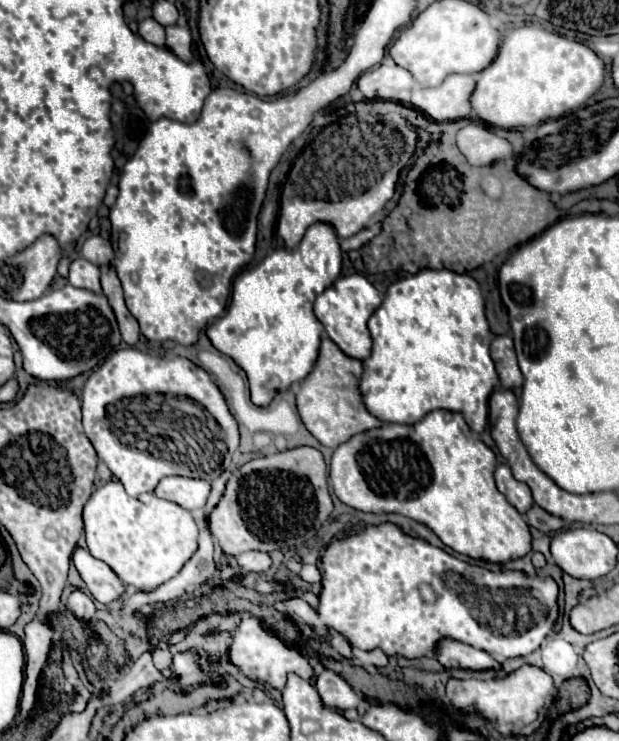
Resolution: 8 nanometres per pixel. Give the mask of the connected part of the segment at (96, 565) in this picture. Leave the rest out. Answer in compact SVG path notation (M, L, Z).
M76 545L72 553L72 563L80 571L94 599L98 599L100 603L108 605L126 591L124 583L114 575L114 571L110 571L110 567L104 561L92 557L88 549Z

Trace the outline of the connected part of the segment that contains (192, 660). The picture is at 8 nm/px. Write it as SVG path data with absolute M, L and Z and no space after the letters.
M190 649L190 651L182 651L182 655L174 655L172 661L172 675L170 675L170 683L174 685L176 691L194 691L200 685L218 685L218 687L226 687L226 679L214 671L206 671L200 667L198 663L198 651Z

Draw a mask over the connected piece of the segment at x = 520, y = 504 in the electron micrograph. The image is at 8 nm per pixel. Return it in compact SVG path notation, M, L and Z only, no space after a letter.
M500 465L494 473L496 477L496 487L498 491L508 499L508 503L520 513L524 515L532 505L534 505L534 499L532 499L532 491L526 483L520 483L512 477L512 471L508 465Z

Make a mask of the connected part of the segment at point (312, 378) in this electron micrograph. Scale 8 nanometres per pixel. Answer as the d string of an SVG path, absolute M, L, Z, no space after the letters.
M324 337L314 369L300 381L300 391L296 393L296 405L302 423L322 445L334 449L346 439L350 439L350 435L382 425L376 417L372 417L366 411L360 399L358 393L360 375L362 375L362 361L348 357L346 353L340 351L340 347L332 339Z

